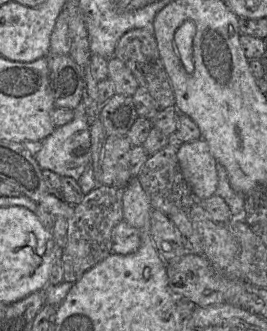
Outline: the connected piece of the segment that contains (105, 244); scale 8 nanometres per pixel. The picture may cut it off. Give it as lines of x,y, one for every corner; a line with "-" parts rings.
98,185
82,202
74,206
73,215
68,223
67,243
62,249
63,280
75,283
82,275
112,253
112,230
123,220
123,190

